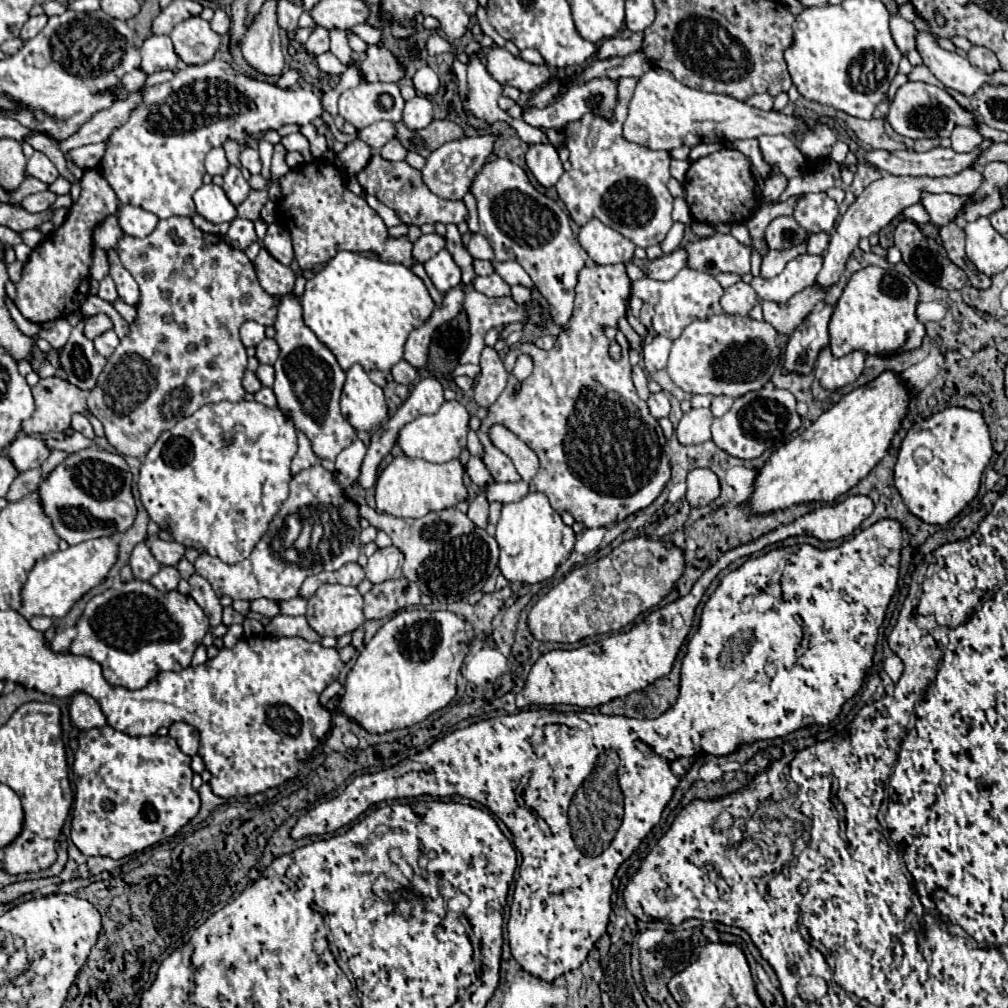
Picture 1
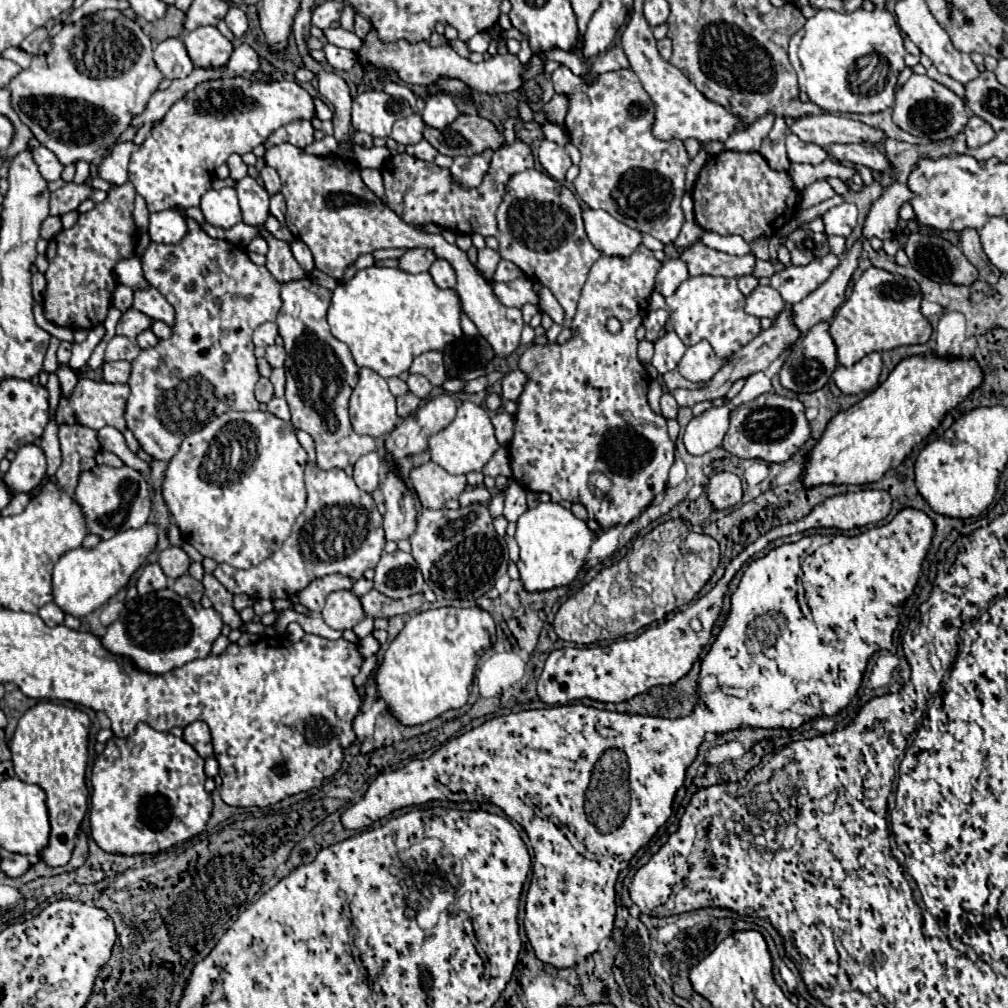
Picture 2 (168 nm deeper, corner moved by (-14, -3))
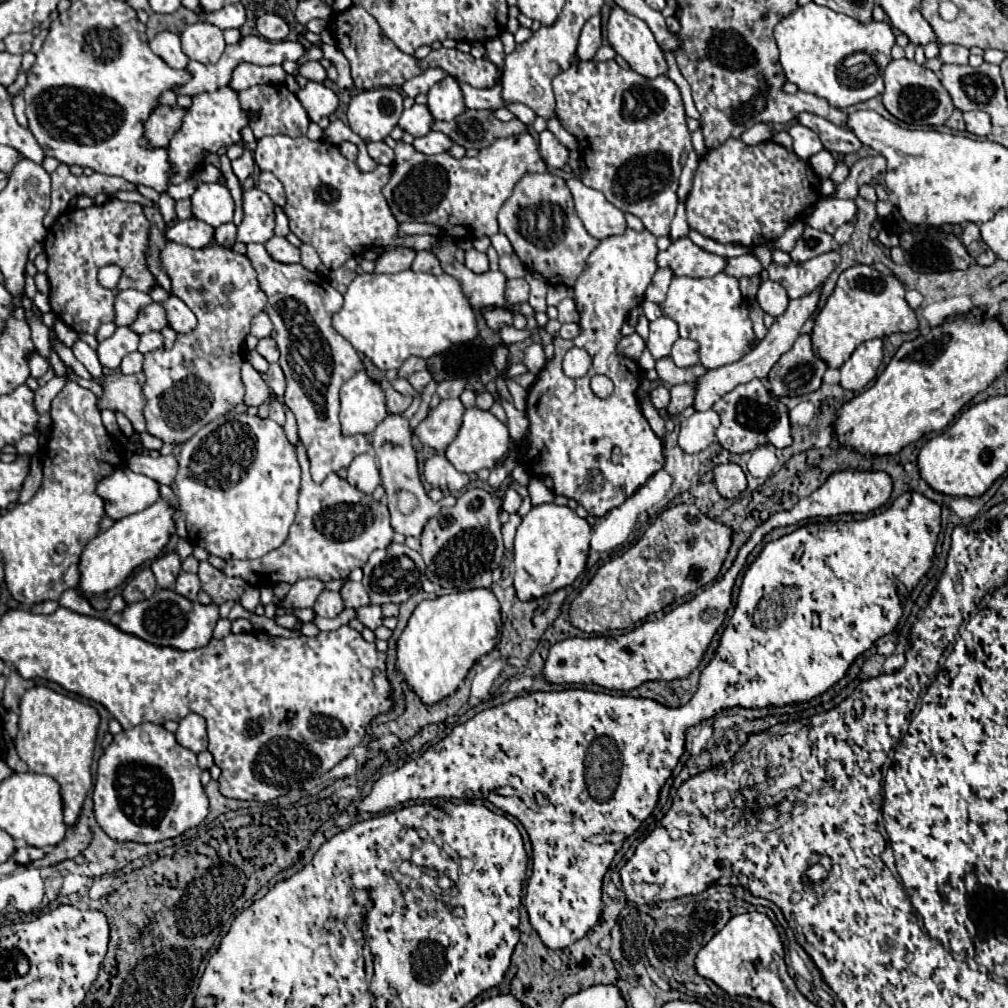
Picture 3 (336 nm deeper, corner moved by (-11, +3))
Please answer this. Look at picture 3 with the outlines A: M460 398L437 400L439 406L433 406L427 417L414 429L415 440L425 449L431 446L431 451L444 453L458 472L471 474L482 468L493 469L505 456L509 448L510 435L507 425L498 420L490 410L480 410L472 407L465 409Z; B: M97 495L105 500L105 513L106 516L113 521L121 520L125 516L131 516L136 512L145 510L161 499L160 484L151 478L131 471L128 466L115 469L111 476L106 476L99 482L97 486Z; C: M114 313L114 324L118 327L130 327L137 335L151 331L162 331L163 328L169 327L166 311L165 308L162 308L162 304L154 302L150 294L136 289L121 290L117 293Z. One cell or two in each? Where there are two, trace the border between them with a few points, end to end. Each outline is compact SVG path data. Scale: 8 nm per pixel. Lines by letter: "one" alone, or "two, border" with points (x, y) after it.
A: two, border (465, 409), (461, 414), (460, 427), (444, 453)
B: one
C: two, border (153, 302), (140, 311), (130, 327)

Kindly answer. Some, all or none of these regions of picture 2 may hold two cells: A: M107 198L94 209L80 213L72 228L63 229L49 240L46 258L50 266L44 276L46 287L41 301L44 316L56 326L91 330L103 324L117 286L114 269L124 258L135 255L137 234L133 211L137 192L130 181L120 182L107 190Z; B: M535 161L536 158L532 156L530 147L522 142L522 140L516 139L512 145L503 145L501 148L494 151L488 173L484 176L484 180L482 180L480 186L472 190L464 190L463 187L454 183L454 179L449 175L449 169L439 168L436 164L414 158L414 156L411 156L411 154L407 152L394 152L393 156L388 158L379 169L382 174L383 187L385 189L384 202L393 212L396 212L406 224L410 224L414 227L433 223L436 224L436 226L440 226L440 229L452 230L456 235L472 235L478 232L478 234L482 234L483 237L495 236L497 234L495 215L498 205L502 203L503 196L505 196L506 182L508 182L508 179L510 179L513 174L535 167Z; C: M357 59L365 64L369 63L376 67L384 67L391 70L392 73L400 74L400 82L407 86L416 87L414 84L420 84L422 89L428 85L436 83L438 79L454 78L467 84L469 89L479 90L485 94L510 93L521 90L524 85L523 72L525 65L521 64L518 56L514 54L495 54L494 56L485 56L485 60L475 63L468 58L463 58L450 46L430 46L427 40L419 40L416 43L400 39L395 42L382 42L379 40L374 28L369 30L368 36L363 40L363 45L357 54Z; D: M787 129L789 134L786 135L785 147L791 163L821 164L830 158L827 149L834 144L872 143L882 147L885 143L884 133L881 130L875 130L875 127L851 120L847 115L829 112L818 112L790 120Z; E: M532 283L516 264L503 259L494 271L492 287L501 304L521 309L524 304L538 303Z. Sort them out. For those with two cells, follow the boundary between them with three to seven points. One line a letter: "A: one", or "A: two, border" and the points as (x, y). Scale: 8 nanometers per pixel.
A: one
B: one
C: one
D: two, border (789, 133), (794, 133), (804, 141), (816, 143), (826, 149)
E: two, border (524, 276), (522, 275), (509, 281), (495, 281), (493, 283)

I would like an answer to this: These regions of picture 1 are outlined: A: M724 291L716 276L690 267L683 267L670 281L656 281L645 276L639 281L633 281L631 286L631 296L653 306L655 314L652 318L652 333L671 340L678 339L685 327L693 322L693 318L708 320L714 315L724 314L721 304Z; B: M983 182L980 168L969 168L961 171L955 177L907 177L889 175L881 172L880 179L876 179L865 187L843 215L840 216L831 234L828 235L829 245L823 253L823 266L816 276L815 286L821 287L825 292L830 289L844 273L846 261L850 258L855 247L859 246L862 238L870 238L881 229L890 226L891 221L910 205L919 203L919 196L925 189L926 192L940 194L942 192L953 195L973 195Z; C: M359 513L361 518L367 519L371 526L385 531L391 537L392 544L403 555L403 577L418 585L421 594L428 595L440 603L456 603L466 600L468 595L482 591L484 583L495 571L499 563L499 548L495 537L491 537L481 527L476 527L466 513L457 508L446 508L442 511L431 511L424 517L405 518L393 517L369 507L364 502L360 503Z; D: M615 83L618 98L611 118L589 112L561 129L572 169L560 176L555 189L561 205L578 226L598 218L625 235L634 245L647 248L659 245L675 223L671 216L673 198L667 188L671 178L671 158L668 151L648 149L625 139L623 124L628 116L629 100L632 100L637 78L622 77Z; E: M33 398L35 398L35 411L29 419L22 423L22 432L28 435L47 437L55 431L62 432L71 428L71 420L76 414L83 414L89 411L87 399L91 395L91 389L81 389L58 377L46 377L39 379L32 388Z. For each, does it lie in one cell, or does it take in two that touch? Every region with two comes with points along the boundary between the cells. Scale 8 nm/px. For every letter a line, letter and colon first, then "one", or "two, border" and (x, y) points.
A: one
B: one
C: one
D: one
E: one

